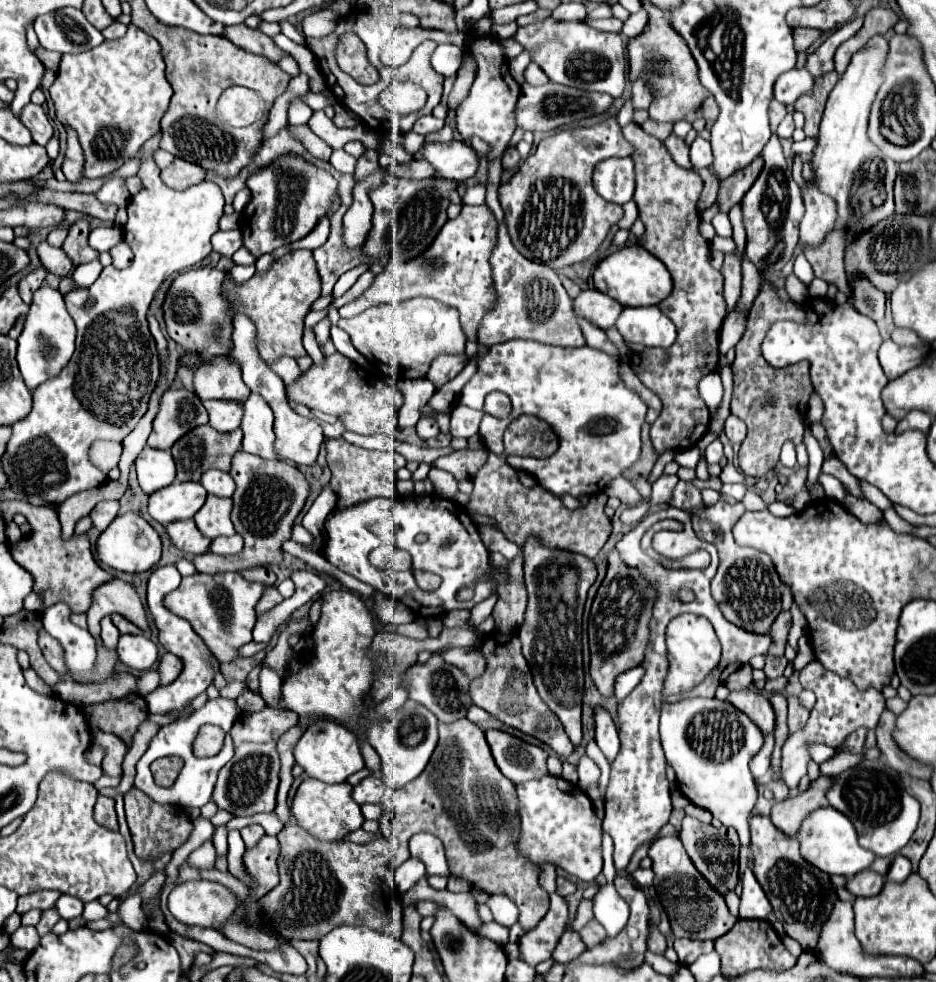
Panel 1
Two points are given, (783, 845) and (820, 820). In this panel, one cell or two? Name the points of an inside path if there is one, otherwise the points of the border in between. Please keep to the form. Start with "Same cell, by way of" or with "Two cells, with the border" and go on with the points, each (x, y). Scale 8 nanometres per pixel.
Two cells, with the border (795, 837), (799, 844), (802, 858), (806, 862), (813, 864), (818, 870), (831, 875)

